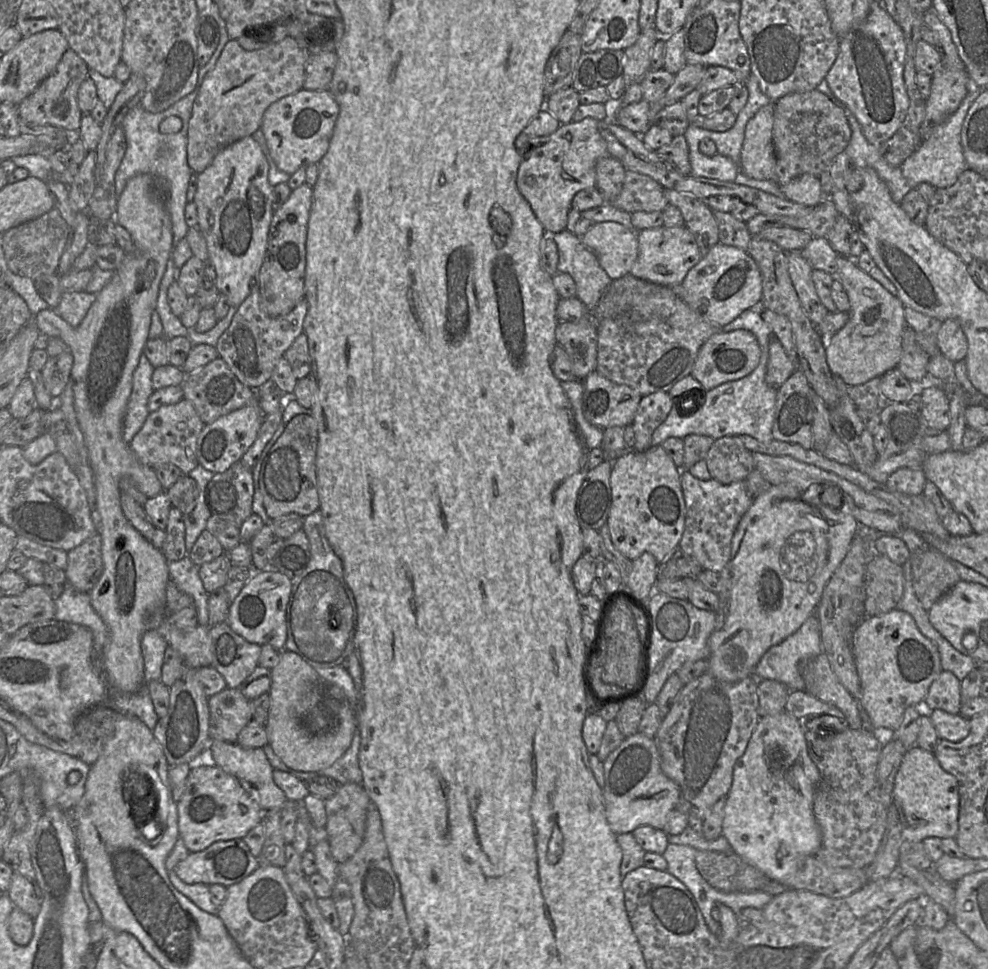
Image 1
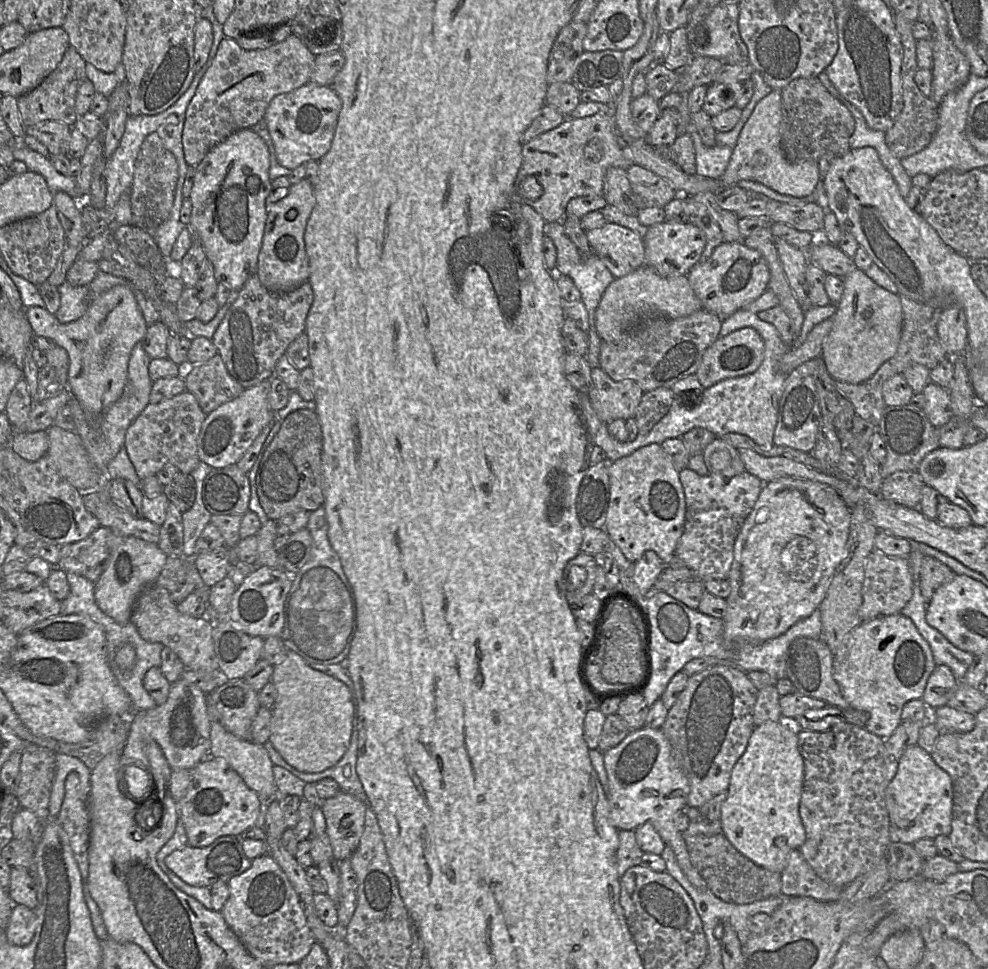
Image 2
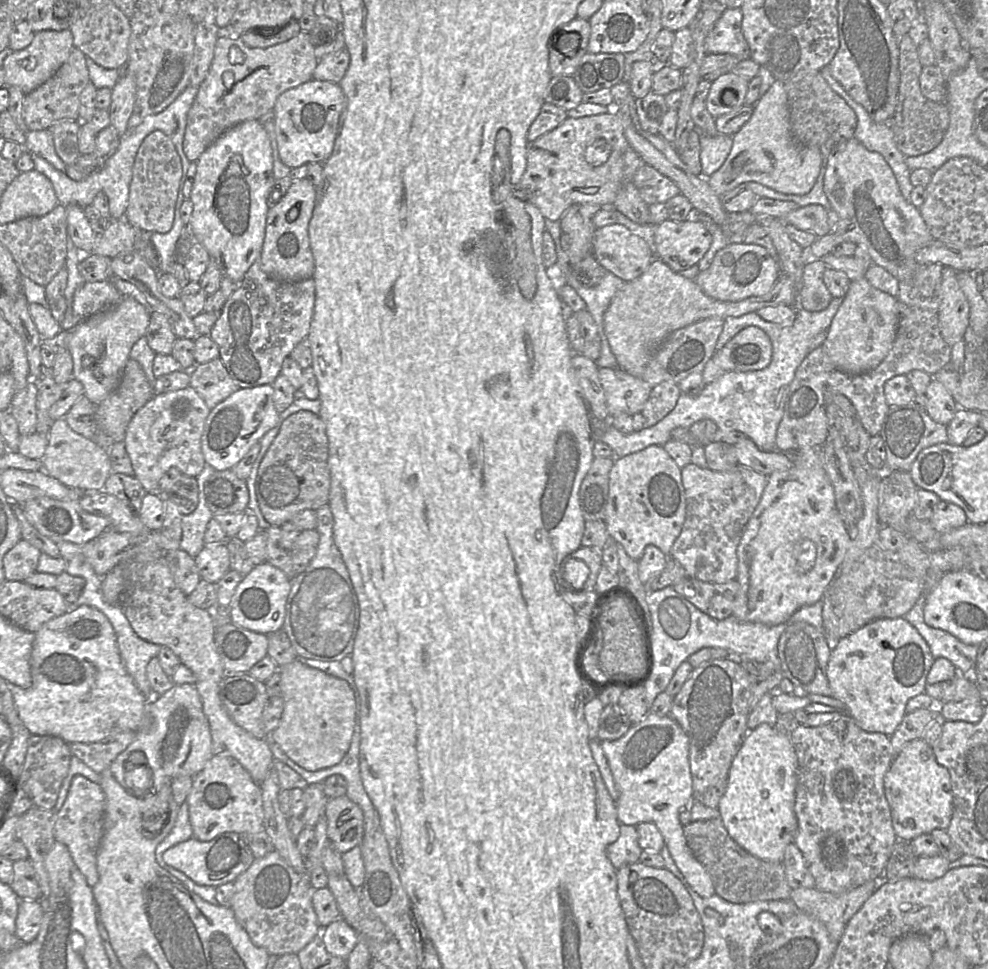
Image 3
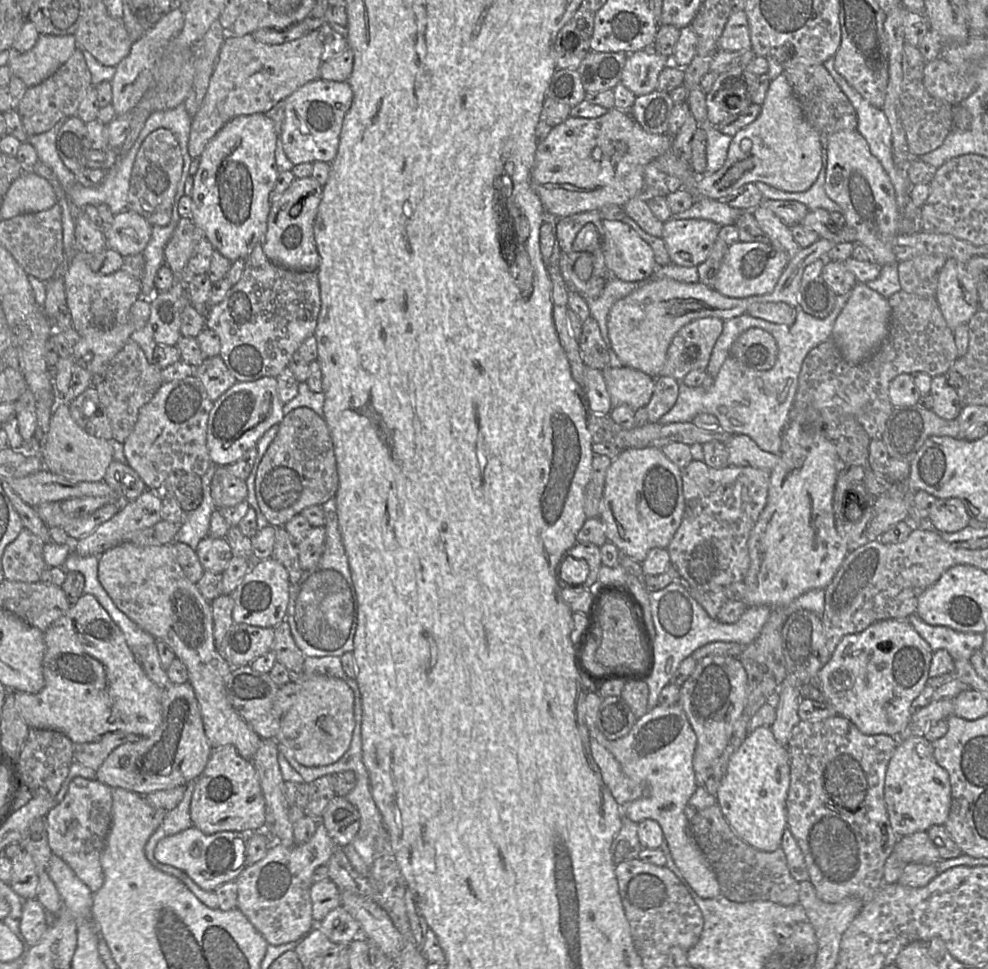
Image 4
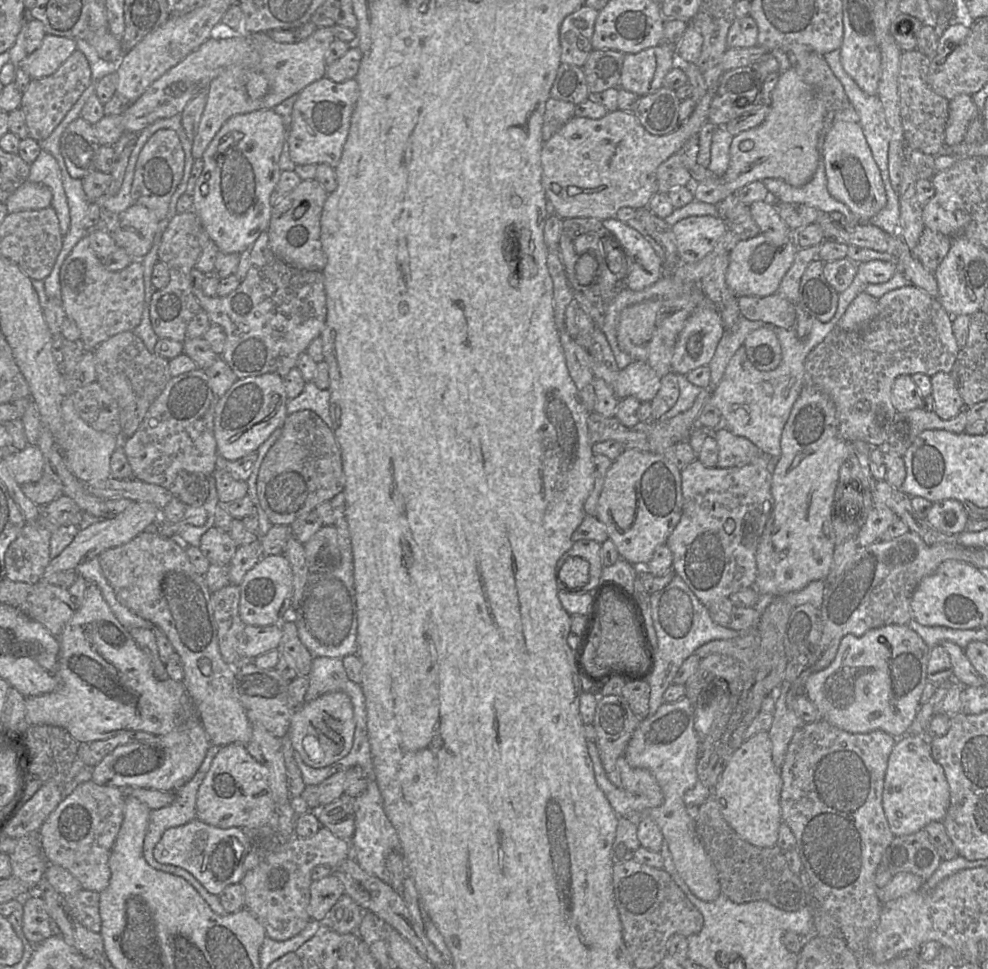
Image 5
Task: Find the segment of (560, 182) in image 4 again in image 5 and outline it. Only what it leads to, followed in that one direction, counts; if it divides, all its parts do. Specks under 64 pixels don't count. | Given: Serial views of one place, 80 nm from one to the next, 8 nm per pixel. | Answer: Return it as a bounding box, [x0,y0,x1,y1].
[542,87,717,220]

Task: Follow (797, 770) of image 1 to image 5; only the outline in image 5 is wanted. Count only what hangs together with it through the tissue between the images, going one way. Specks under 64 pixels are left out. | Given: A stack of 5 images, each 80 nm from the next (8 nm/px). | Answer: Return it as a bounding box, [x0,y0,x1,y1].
[713,731,782,848]

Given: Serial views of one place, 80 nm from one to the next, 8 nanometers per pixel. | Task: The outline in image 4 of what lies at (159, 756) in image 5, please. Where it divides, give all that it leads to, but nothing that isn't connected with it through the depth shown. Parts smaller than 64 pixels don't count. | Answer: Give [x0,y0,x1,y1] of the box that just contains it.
[96,684,214,795]

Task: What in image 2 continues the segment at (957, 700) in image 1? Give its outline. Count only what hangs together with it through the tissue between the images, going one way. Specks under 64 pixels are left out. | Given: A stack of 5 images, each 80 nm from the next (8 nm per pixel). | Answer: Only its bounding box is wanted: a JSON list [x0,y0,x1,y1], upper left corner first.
[922,665,959,708]

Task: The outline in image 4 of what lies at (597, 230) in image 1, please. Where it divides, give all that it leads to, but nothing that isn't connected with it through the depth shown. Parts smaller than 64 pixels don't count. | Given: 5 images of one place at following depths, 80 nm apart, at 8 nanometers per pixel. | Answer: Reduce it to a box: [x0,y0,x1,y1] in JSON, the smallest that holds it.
[602,219,657,282]

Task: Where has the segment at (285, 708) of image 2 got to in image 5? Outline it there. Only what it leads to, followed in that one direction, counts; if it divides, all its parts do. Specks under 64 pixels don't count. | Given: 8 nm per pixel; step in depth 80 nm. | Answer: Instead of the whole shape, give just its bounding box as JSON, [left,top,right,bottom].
[286,692,355,768]

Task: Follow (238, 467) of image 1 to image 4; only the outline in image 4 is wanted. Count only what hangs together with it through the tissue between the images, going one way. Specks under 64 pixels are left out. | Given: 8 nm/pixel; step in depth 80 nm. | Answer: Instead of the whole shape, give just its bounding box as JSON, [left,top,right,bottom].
[210,467,246,510]

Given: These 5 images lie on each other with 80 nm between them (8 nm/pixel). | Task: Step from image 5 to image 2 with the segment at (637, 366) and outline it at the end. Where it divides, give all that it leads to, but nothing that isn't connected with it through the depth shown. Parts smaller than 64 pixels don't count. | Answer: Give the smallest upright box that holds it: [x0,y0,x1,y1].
[588,367,644,424]

